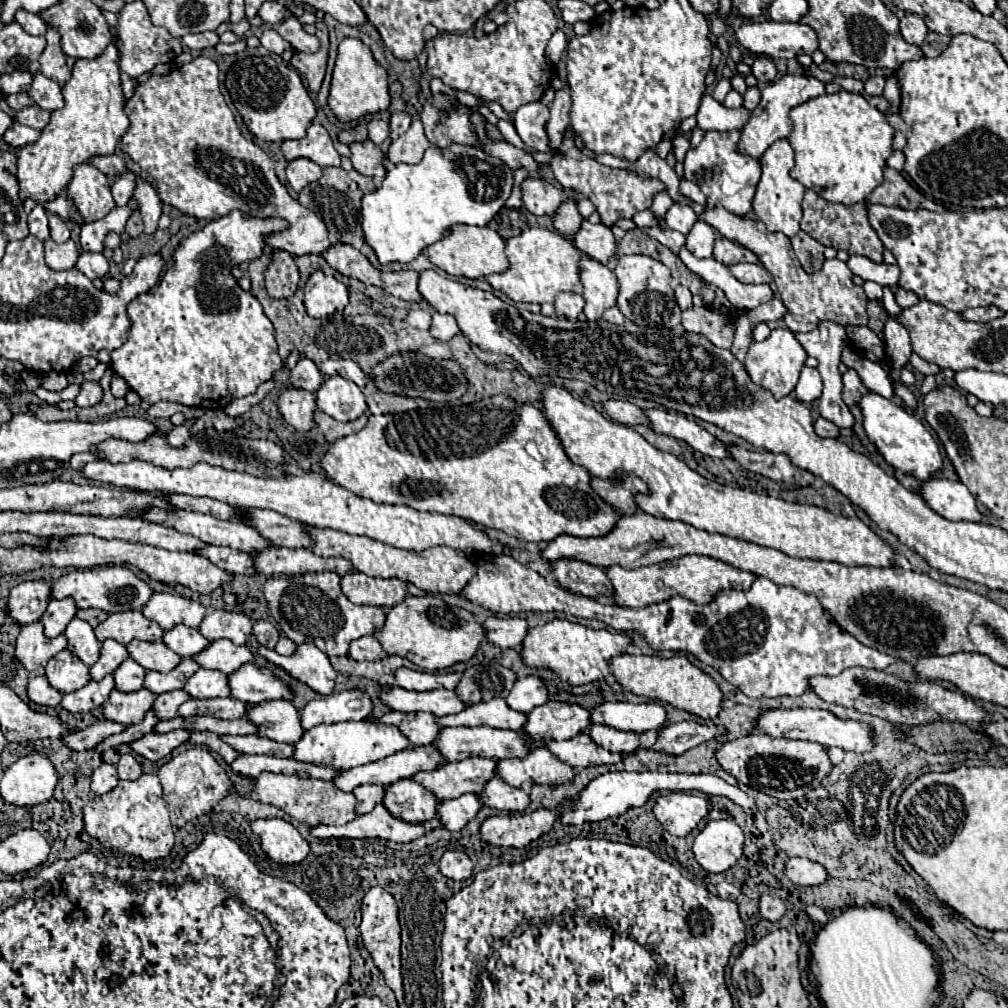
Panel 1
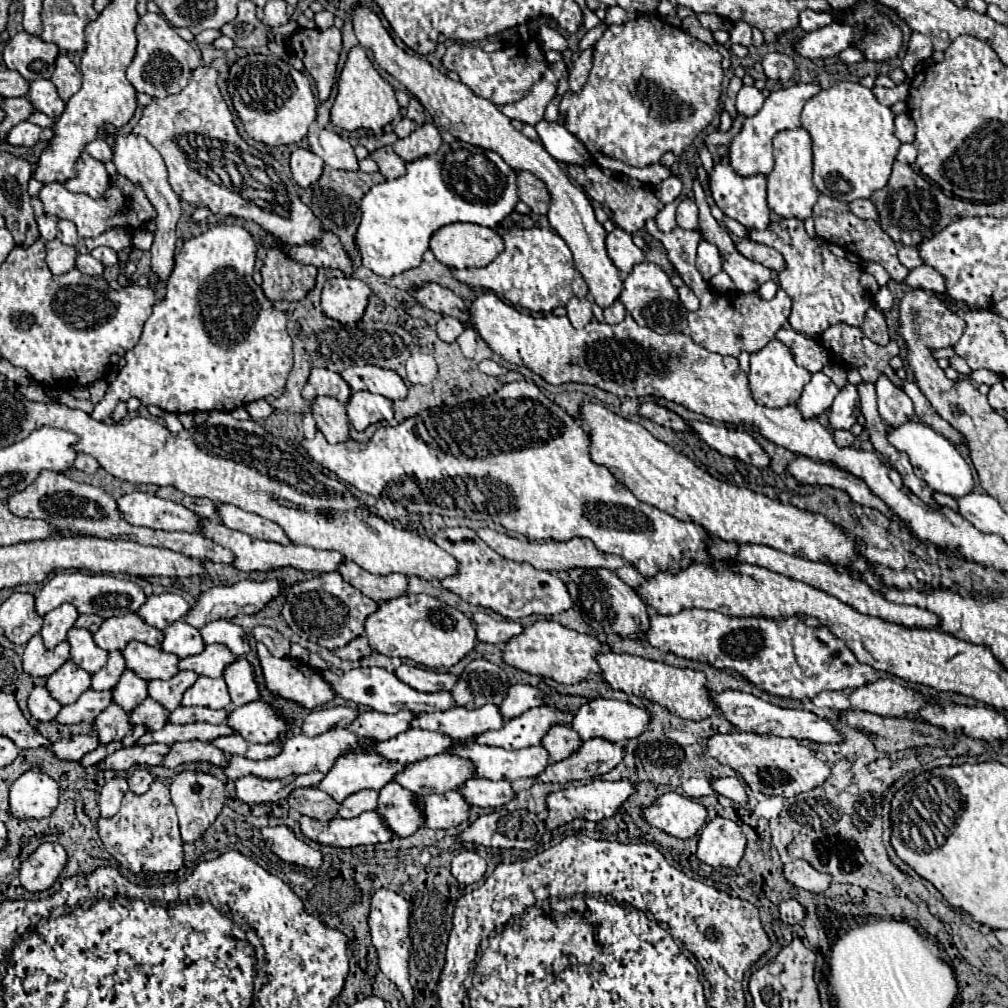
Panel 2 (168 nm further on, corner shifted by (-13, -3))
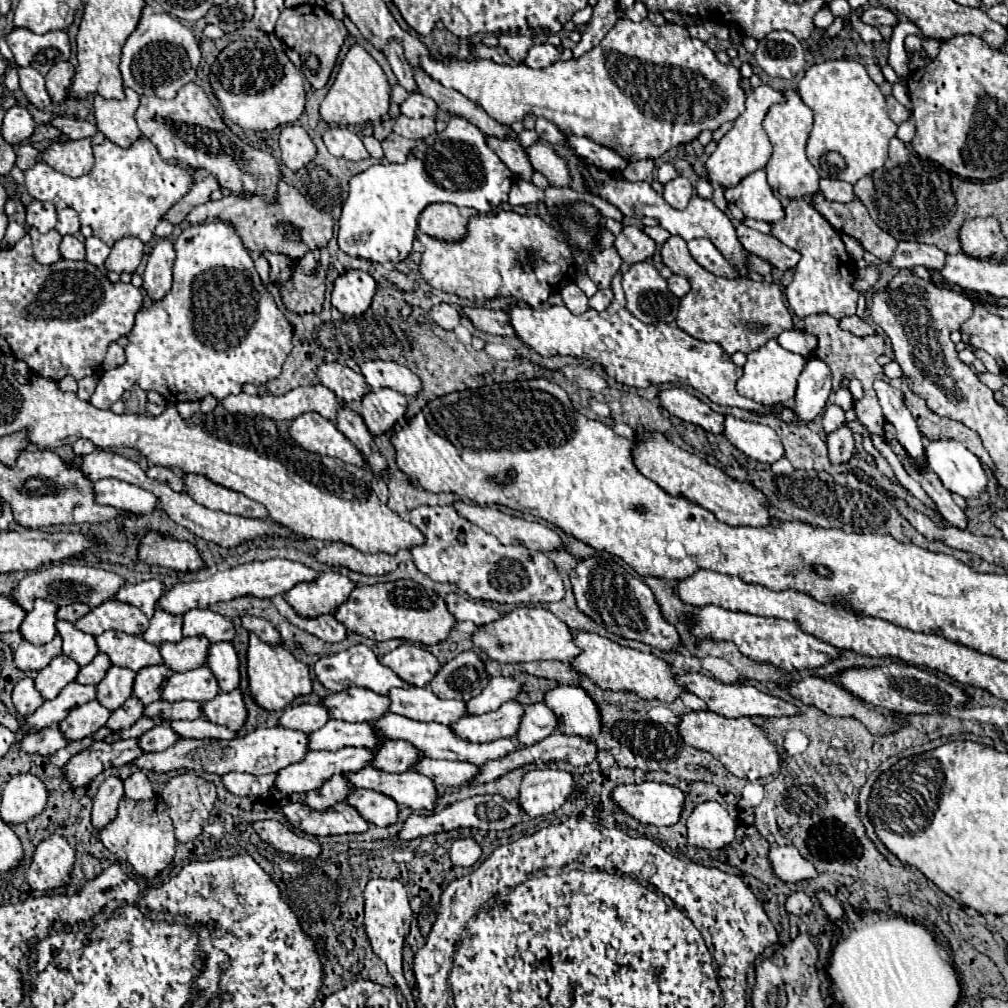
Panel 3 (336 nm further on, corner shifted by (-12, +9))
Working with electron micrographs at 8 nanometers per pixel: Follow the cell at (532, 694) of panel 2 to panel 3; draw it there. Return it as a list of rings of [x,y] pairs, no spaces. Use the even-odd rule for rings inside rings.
[[[489,678],[485,690],[477,694],[477,698],[467,700],[467,710],[471,716],[485,714],[491,710],[497,710],[501,704],[513,700],[521,690],[521,684],[515,678]]]

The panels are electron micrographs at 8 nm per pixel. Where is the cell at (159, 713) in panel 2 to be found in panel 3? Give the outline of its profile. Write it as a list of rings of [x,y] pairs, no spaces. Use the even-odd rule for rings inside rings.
[[[127,698],[121,708],[111,712],[109,722],[105,726],[109,730],[113,730],[113,732],[119,732],[123,728],[133,726],[141,716],[143,716],[143,704],[137,698]]]

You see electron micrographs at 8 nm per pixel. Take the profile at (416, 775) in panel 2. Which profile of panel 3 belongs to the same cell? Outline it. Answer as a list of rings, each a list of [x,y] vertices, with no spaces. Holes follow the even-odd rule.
[[[385,740],[385,746],[373,750],[373,768],[383,772],[407,772],[419,758],[419,750],[409,742]]]

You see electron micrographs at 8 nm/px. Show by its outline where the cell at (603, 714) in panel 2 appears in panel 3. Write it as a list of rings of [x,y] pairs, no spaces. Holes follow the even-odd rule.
[[[557,686],[543,700],[557,714],[557,732],[567,736],[595,738],[601,730],[601,714],[591,696],[577,686]]]

